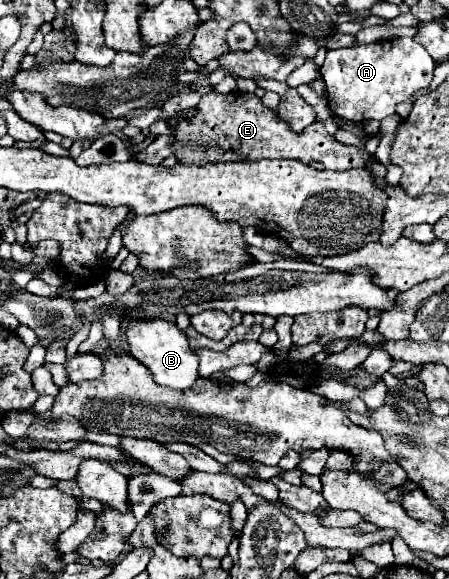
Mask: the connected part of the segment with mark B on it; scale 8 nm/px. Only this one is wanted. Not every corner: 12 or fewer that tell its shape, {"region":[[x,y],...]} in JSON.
{"region":[[135,320],[131,356],[157,384],[189,390],[199,358],[175,322]]}

